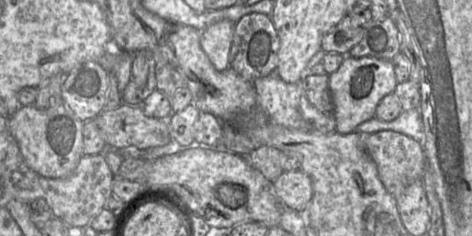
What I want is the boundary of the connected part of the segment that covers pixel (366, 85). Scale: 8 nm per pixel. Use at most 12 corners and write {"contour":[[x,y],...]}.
{"contour":[[345,56],[329,76],[336,131],[374,118],[392,60]]}

